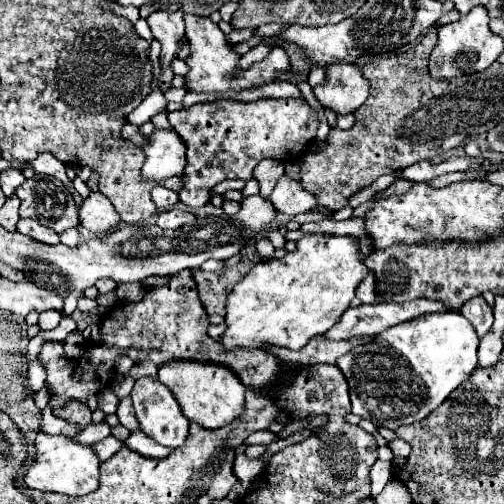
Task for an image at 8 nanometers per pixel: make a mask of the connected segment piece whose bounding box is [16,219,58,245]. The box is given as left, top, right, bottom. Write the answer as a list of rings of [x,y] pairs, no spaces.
[[[20,219],[18,225],[16,225],[16,231],[24,233],[24,235],[28,235],[28,237],[40,241],[40,243],[48,243],[48,245],[58,243],[58,235],[52,229],[48,229],[42,223],[38,223],[36,219]]]

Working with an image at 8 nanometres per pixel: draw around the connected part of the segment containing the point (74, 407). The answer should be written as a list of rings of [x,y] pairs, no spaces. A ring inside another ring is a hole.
[[[68,403],[64,407],[54,409],[54,415],[60,419],[66,419],[70,425],[78,425],[78,427],[88,427],[92,411],[88,409],[88,405],[82,403]]]

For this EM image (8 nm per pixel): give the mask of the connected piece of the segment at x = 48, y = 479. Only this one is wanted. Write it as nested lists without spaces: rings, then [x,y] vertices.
[[[40,433],[34,439],[34,447],[36,447],[36,453],[32,457],[32,463],[26,469],[24,487],[36,489],[36,491],[46,491],[46,493],[62,493],[62,495],[70,495],[70,497],[88,495],[98,489],[100,461],[88,445],[80,445],[64,435],[50,437],[50,435]]]

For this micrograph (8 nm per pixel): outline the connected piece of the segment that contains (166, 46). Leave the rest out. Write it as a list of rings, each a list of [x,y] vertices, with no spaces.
[[[154,11],[148,15],[148,25],[152,29],[152,35],[162,43],[162,53],[160,53],[160,65],[162,65],[162,73],[158,79],[158,87],[162,93],[166,93],[168,89],[172,89],[172,69],[170,63],[176,55],[176,47],[178,47],[178,39],[184,35],[184,19],[182,19],[182,11]]]

